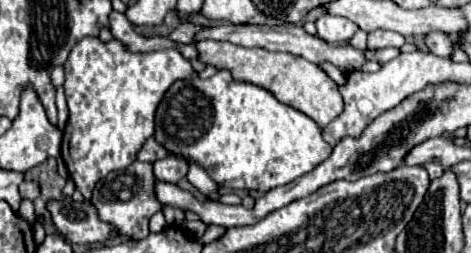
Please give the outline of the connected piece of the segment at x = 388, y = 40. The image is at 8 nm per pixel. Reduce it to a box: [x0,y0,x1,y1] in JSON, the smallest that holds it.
[368,31,404,49]

